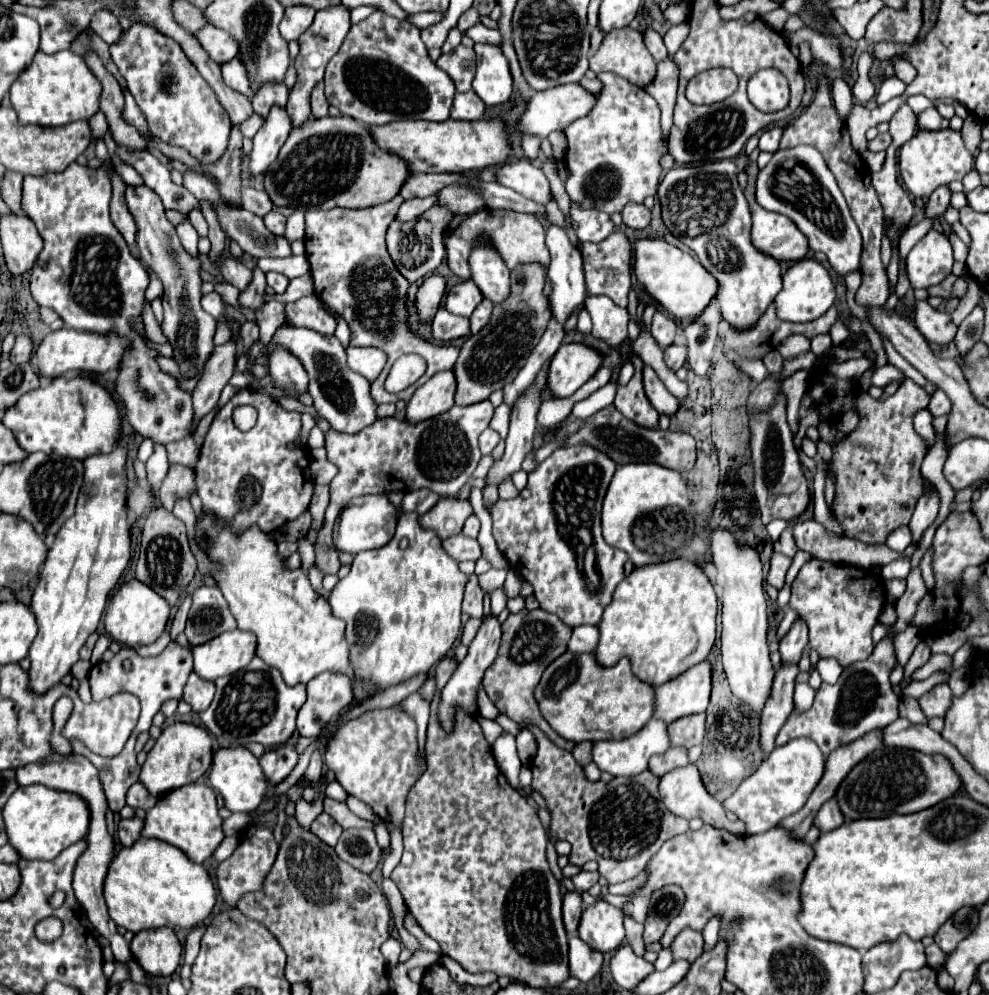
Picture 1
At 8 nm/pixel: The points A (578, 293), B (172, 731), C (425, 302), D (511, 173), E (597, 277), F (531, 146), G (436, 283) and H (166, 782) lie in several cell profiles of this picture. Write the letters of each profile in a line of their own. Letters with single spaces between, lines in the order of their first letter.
A
B H
C G
D
E
F

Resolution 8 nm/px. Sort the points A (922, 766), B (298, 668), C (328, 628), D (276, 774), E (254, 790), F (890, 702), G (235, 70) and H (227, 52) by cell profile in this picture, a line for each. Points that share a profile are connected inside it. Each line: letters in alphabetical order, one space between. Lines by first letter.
A
B C
D
E
F
G
H

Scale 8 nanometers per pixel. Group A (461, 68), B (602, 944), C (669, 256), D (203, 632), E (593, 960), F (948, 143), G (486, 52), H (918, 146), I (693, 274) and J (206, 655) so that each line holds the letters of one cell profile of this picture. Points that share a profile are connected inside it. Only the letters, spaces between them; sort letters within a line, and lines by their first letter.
A
B
C I
D
E
F H
G
J

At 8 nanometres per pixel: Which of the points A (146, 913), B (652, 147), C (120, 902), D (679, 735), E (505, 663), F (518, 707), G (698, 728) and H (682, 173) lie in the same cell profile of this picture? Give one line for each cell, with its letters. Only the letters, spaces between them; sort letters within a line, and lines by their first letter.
A C
B
D G
E F
H

